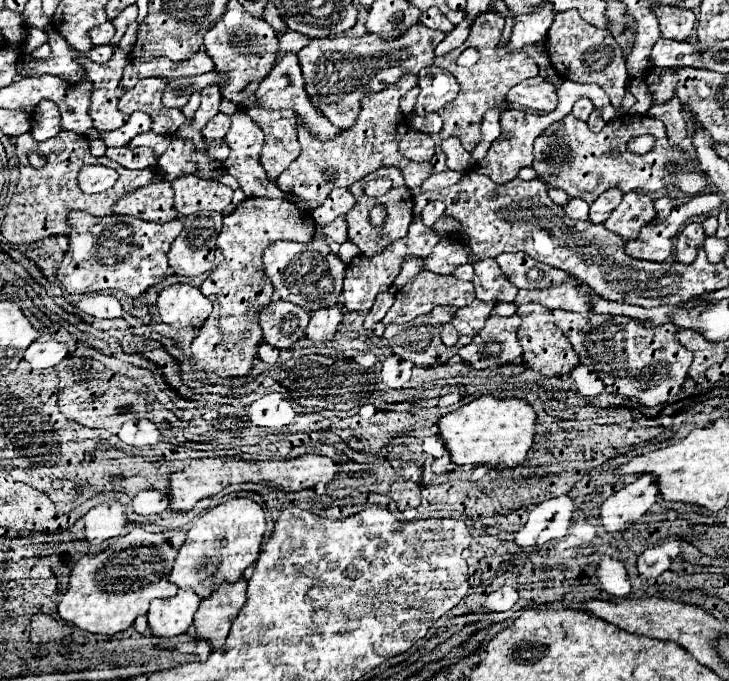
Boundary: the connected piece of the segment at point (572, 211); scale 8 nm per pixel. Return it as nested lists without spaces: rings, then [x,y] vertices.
[[[571,198],[571,202],[563,210],[567,216],[571,216],[575,220],[587,220],[589,218],[589,204],[585,200],[579,200],[579,198]]]

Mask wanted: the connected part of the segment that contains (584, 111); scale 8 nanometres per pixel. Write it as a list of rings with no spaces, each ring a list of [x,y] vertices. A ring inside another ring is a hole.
[[[579,98],[573,106],[573,114],[579,118],[579,120],[587,120],[589,114],[593,110],[593,102],[589,98]]]

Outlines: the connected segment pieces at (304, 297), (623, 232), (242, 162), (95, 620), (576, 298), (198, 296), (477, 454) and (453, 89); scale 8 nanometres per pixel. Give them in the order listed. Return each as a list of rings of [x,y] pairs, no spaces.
[[[317,226],[311,242],[273,242],[263,252],[263,268],[269,280],[273,282],[275,294],[281,300],[291,300],[293,304],[301,304],[309,312],[315,308],[331,306],[339,300],[343,278],[345,278],[345,262],[331,252],[321,228]]]
[[[627,192],[621,204],[611,212],[605,228],[619,234],[623,240],[635,238],[639,228],[655,218],[653,200],[645,192]]]
[[[235,112],[231,118],[233,118],[233,124],[231,124],[231,128],[229,128],[227,136],[225,136],[225,142],[227,142],[229,148],[231,148],[229,158],[225,160],[227,172],[237,178],[241,190],[243,190],[247,196],[285,198],[285,192],[281,192],[281,190],[277,188],[277,184],[267,178],[267,172],[263,170],[261,160],[259,160],[259,152],[261,152],[261,146],[263,146],[263,130],[247,116],[247,112]]]
[[[133,530],[129,548],[107,548],[97,554],[83,554],[69,574],[69,588],[61,596],[59,616],[73,622],[81,630],[97,634],[117,634],[127,630],[139,614],[147,614],[149,602],[155,598],[175,596],[179,588],[169,582],[177,550],[163,538],[163,534]]]
[[[573,280],[573,282],[559,284],[559,286],[543,288],[543,290],[519,290],[515,304],[537,302],[549,310],[563,308],[563,310],[571,310],[571,312],[591,312],[589,304],[587,304],[587,296],[583,292],[579,292],[575,286],[577,286],[577,282]]]
[[[171,284],[167,286],[157,300],[157,308],[161,314],[161,320],[175,326],[175,328],[185,328],[185,326],[201,326],[205,318],[211,314],[211,298],[203,296],[199,288],[191,284]]]
[[[479,396],[465,406],[445,414],[439,422],[439,434],[445,440],[451,460],[461,466],[489,464],[491,468],[519,466],[525,460],[527,450],[533,444],[537,414],[533,406],[523,398],[495,398]]]
[[[423,68],[419,72],[419,96],[415,104],[415,114],[425,116],[429,112],[435,112],[455,100],[459,92],[459,84],[455,76],[451,76],[443,68]]]

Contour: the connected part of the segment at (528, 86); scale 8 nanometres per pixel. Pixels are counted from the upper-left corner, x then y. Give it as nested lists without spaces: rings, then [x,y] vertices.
[[[545,76],[527,78],[515,84],[507,92],[507,100],[531,110],[541,110],[541,112],[551,112],[557,108],[555,84],[551,84]]]

